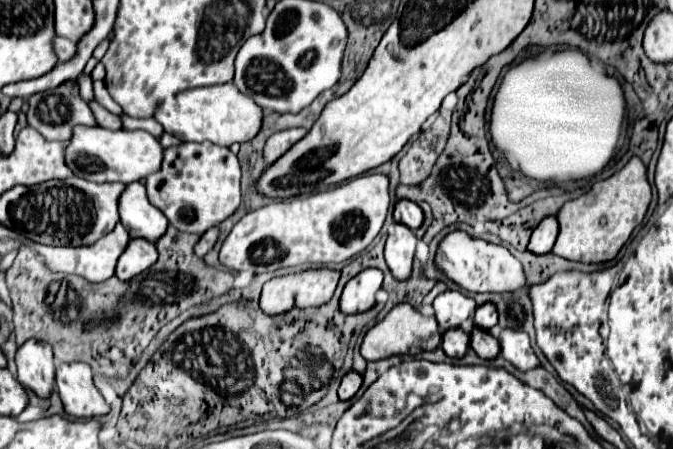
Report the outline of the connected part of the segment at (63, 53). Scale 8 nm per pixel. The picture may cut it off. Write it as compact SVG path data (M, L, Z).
M53 37L53 49L55 49L55 55L59 57L59 61L71 59L75 55L75 43L69 39L63 39L63 37Z

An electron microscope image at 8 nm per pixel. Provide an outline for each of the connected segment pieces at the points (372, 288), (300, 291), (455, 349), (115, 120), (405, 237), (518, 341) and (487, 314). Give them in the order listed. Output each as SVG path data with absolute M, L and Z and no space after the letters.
M363 269L351 281L347 281L343 295L339 299L339 309L345 315L363 313L375 305L375 293L383 283L383 273L379 269Z
M305 269L299 273L273 277L262 287L259 305L265 313L289 311L295 303L299 307L323 305L331 299L341 271L337 269Z
M459 327L451 329L451 331L445 331L441 347L449 357L463 357L469 349L469 335Z
M89 101L89 107L97 119L97 125L105 127L105 129L121 129L121 119L113 113L109 113L105 107L101 107L97 101Z
M395 223L393 233L387 237L387 243L385 243L385 261L393 277L399 281L407 279L411 273L415 243L417 243L415 233L407 229L403 223Z
M501 329L499 343L501 343L501 355L507 361L511 361L517 369L525 371L525 369L539 365L539 359L529 345L529 337L523 331Z
M483 303L481 307L477 307L473 321L475 321L475 325L479 325L483 329L491 329L493 325L497 325L497 319L499 319L497 307L493 303Z

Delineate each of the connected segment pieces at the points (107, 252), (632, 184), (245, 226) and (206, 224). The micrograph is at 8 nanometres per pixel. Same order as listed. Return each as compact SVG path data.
M117 223L111 233L103 235L103 237L101 237L97 243L93 243L93 245L85 245L85 247L45 247L45 245L35 245L35 251L45 257L47 267L49 267L51 271L75 273L75 275L85 277L87 281L101 283L101 281L109 279L109 277L115 273L117 259L119 259L119 255L125 251L129 239L131 239L131 237L129 237L127 229L125 229L121 223Z
M631 157L621 171L611 175L609 179L597 181L591 191L573 201L567 201L561 207L561 211L557 213L559 237L553 253L583 263L601 263L615 259L633 229L643 221L649 203L651 185L647 181L647 167L639 157Z
M361 175L323 193L269 203L261 209L247 213L239 223L235 223L235 227L221 245L219 261L231 271L251 269L253 273L267 273L281 267L295 267L303 263L313 263L313 265L341 263L361 253L377 237L385 221L387 209L389 209L389 179L385 175Z
M209 141L203 143L179 143L175 147L163 149L163 163L157 173L147 175L145 187L147 187L147 197L149 201L159 207L169 223L185 233L197 233L203 235L209 227L215 227L217 223L225 221L241 203L241 189L239 189L239 179L241 179L241 167L237 155L231 153L229 147L219 147Z

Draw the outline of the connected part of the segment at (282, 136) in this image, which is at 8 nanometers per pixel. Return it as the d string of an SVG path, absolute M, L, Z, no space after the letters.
M299 127L299 129L287 129L287 131L279 131L275 135L271 135L265 143L265 161L267 165L271 165L275 159L279 159L291 145L295 145L295 141L303 139L307 135L307 129Z

